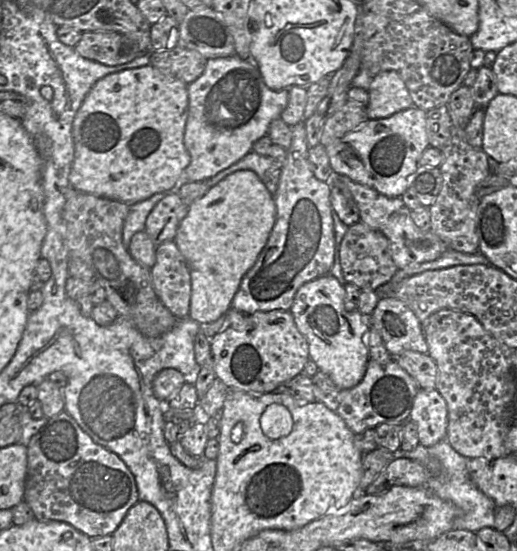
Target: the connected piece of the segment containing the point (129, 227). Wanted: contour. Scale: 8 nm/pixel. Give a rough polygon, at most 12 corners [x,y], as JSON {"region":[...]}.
{"region":[[181,180],[168,191],[129,205],[124,221],[123,245],[127,250],[133,235],[144,231],[147,216],[164,197],[178,193]]}

